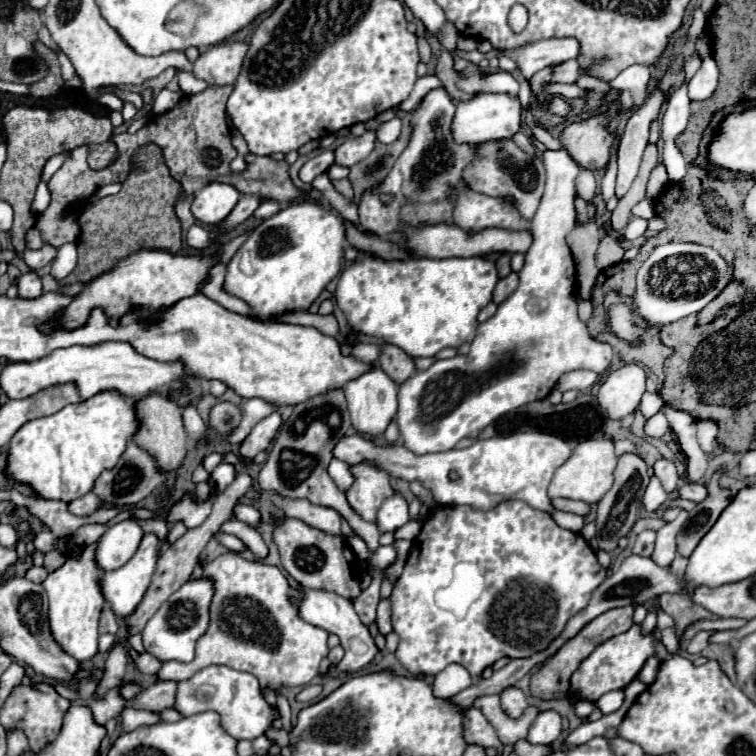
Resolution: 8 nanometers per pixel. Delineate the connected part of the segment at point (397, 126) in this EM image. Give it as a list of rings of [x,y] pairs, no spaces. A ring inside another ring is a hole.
[[[393,117],[391,121],[385,121],[379,131],[377,131],[377,139],[381,143],[393,143],[401,133],[401,119],[399,117]]]

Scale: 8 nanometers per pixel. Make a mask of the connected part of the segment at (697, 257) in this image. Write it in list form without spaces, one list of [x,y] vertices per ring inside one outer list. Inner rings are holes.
[[[667,243],[657,247],[637,273],[635,297],[627,303],[611,307],[609,329],[625,341],[637,343],[645,333],[645,327],[657,327],[659,323],[673,323],[685,315],[701,311],[717,293],[733,281],[733,269],[721,255],[695,243]]]

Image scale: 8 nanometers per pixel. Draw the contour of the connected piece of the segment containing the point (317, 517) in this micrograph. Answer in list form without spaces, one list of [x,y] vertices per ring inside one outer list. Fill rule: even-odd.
[[[275,495],[273,503],[277,507],[281,507],[287,517],[297,517],[299,521],[305,521],[309,527],[321,529],[323,533],[333,533],[335,537],[345,537],[341,531],[341,515],[335,509],[317,507],[305,499],[291,501],[281,495]]]

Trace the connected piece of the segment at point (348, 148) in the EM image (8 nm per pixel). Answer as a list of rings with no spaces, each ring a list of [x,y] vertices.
[[[365,131],[361,137],[351,137],[339,147],[335,147],[335,163],[341,167],[351,167],[359,161],[363,161],[375,143],[375,133]]]

